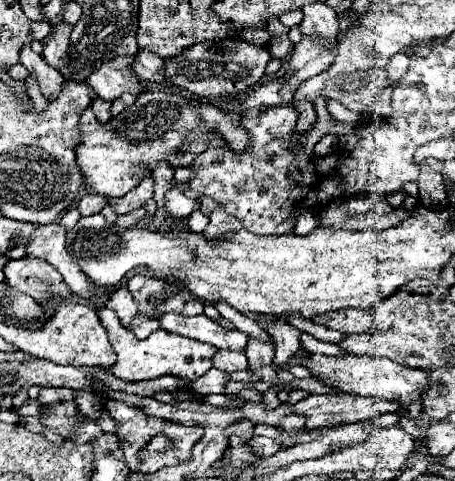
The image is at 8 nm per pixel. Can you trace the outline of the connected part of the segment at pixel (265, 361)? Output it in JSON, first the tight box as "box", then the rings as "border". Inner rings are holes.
{"box":[246,337,274,367],"border":[[[250,337],[246,357],[248,357],[250,367],[256,367],[256,365],[258,365],[258,367],[262,367],[262,365],[272,365],[274,347],[272,347],[272,343],[260,343],[258,339]]]}

